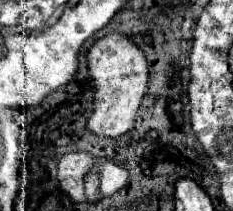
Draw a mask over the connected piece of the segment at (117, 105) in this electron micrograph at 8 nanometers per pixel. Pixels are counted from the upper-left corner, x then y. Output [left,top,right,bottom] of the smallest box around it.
[87,33,149,138]

